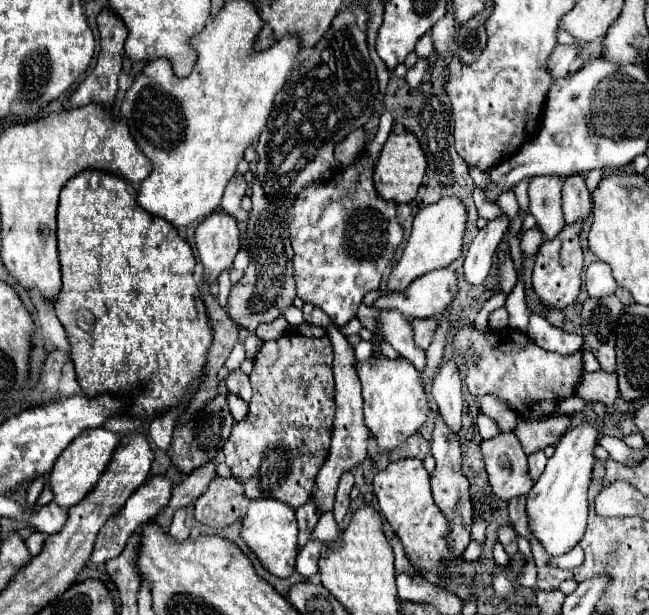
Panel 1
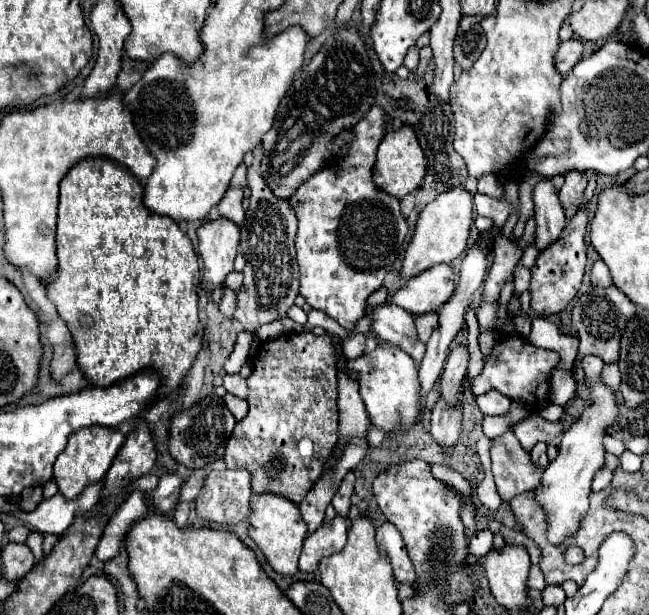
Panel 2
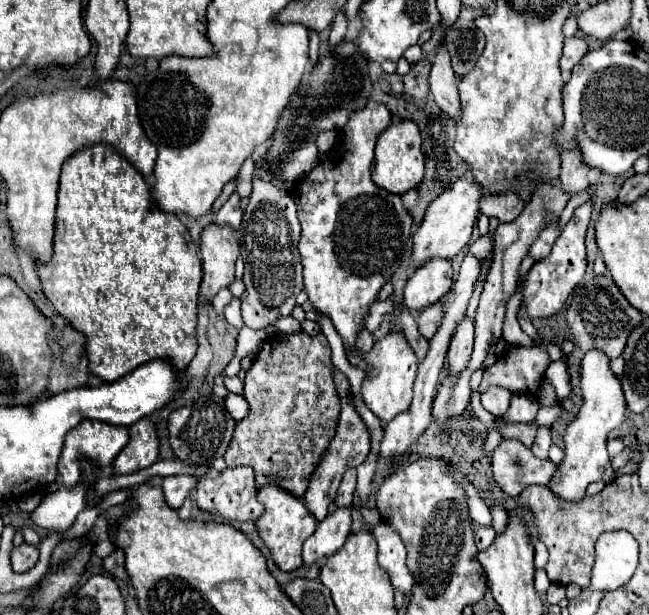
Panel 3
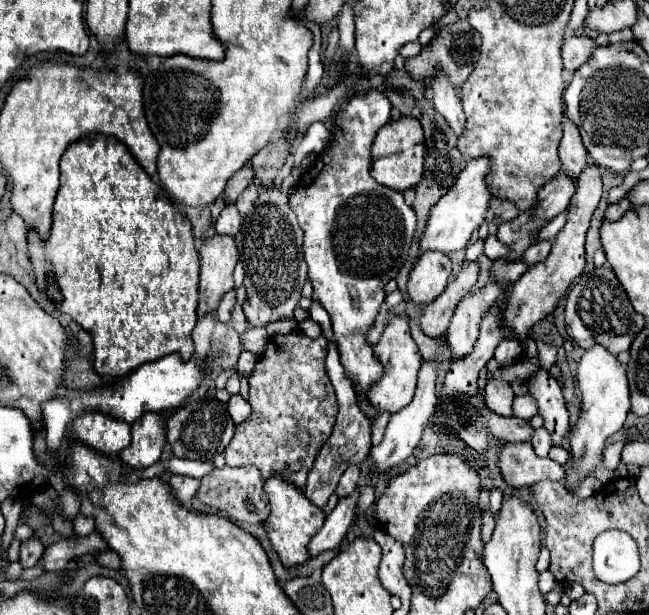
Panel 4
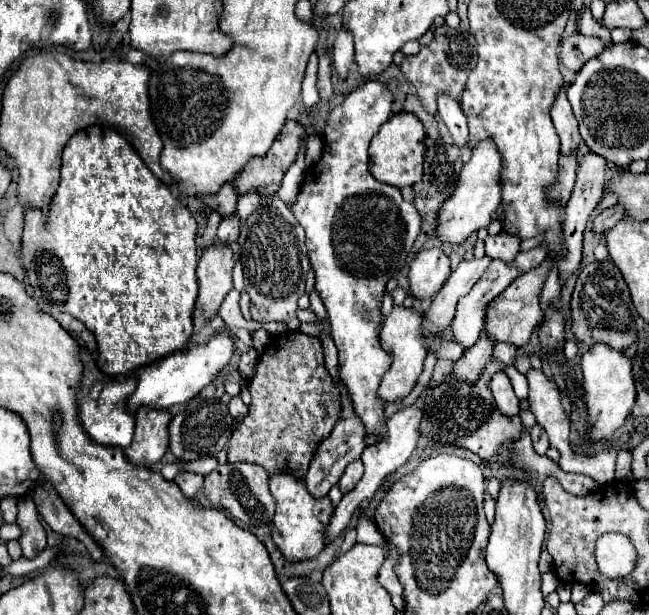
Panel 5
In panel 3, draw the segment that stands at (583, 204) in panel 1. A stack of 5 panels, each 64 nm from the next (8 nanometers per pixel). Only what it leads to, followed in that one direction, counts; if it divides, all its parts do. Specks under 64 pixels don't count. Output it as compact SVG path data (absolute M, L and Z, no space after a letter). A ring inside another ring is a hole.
M572 146L560 154L560 160L562 160L562 172L560 172L562 190L570 196L578 194L580 190L586 190L590 186L590 182L588 182L590 168L586 164L582 164L580 150L576 146Z

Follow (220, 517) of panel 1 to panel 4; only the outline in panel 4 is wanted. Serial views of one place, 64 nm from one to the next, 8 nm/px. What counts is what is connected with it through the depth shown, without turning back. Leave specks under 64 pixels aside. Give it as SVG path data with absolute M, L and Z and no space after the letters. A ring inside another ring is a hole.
M240 466L240 468L214 468L210 474L202 478L200 490L198 490L198 500L210 508L216 508L224 514L228 514L232 520L238 522L248 522L248 524L262 524L268 514L268 496L264 494L264 480L260 478L260 470L256 466Z

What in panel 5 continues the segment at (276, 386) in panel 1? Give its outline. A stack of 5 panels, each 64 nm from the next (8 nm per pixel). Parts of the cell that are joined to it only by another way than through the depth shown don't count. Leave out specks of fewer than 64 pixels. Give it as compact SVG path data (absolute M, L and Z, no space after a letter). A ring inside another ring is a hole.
M286 332L284 336L276 336L276 338L280 340L274 340L266 346L256 366L256 374L248 382L248 388L252 394L250 412L234 428L234 434L228 442L228 462L230 464L252 462L252 464L262 466L268 472L268 476L284 472L284 474L292 474L298 480L302 480L308 472L312 456L316 454L316 448L332 432L340 416L340 410L342 410L340 392L324 366L324 348L318 338L306 336L302 332Z

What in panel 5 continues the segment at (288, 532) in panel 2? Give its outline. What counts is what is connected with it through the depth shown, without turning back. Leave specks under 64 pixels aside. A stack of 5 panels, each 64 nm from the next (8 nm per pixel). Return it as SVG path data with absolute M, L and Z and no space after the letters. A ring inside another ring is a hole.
M290 474L270 476L270 492L276 500L276 514L272 518L274 530L272 540L288 562L300 562L314 558L324 548L324 530L332 518L332 504L328 498L312 498L302 480L296 480Z

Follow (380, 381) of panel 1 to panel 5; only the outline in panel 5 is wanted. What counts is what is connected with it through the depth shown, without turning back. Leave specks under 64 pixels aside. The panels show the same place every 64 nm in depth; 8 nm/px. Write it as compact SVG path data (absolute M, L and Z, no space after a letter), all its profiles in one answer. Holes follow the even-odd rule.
M402 306L392 308L392 312L388 314L384 328L380 332L380 344L392 356L392 366L380 382L380 400L402 402L416 386L418 376L422 374L424 358L426 358L426 350L424 350L424 344L420 338L422 334L424 334L424 330L422 330L422 316L420 314L416 314L410 308L402 308Z

